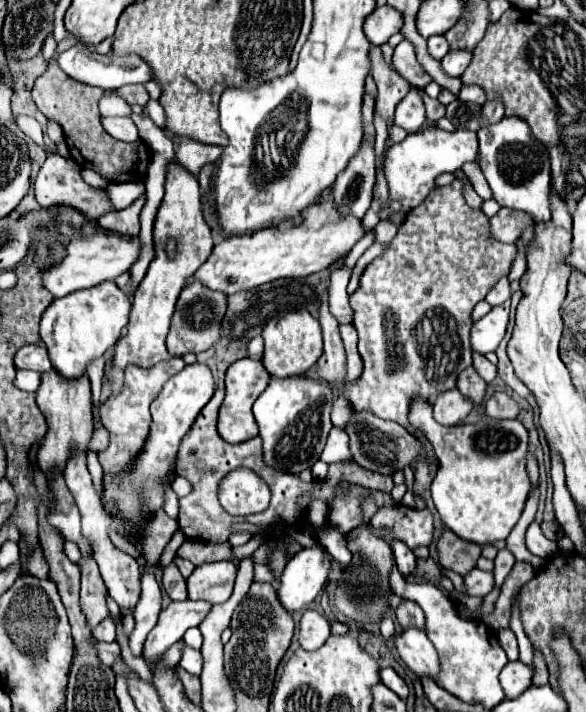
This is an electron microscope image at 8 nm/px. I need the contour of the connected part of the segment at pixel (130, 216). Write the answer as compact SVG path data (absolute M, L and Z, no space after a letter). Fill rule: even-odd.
M146 195L138 197L130 207L122 209L122 211L108 211L108 213L98 217L98 225L110 231L118 231L118 233L130 233L130 235L138 235L140 231L140 211L146 203Z

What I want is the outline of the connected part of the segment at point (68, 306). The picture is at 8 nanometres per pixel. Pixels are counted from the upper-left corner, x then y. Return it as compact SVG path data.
M114 281L100 283L86 291L74 291L66 295L66 299L54 299L40 321L40 337L46 343L52 369L66 379L82 377L94 359L116 345L122 327L128 323L128 313L130 299Z

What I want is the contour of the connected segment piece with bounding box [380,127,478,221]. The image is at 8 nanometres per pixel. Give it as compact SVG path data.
M426 127L414 135L408 135L402 143L393 145L388 151L384 170L388 183L388 203L380 211L380 221L390 221L398 213L422 205L426 197L436 189L436 177L442 173L454 173L466 161L474 161L478 153L478 137L472 131L442 131L440 127Z

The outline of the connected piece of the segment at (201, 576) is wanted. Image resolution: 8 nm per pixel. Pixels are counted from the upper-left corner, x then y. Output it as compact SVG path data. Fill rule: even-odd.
M216 561L202 563L188 577L188 597L204 599L212 605L224 603L232 595L236 579L236 565L232 561Z

